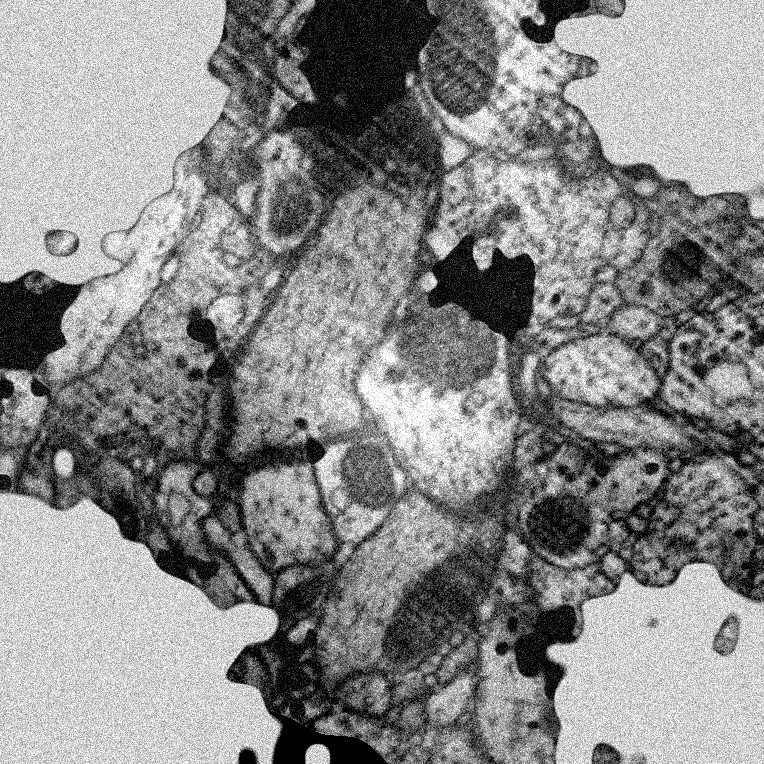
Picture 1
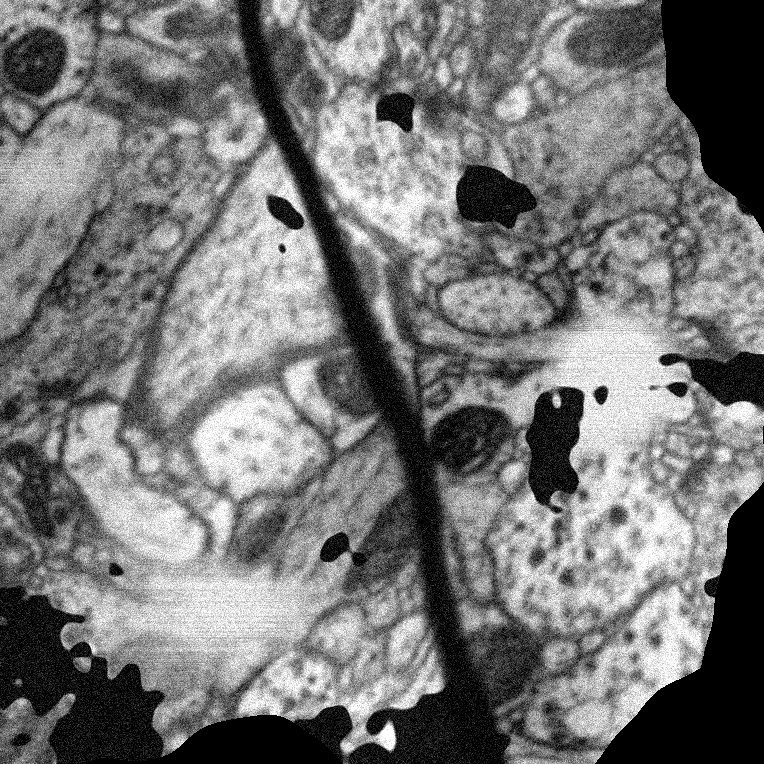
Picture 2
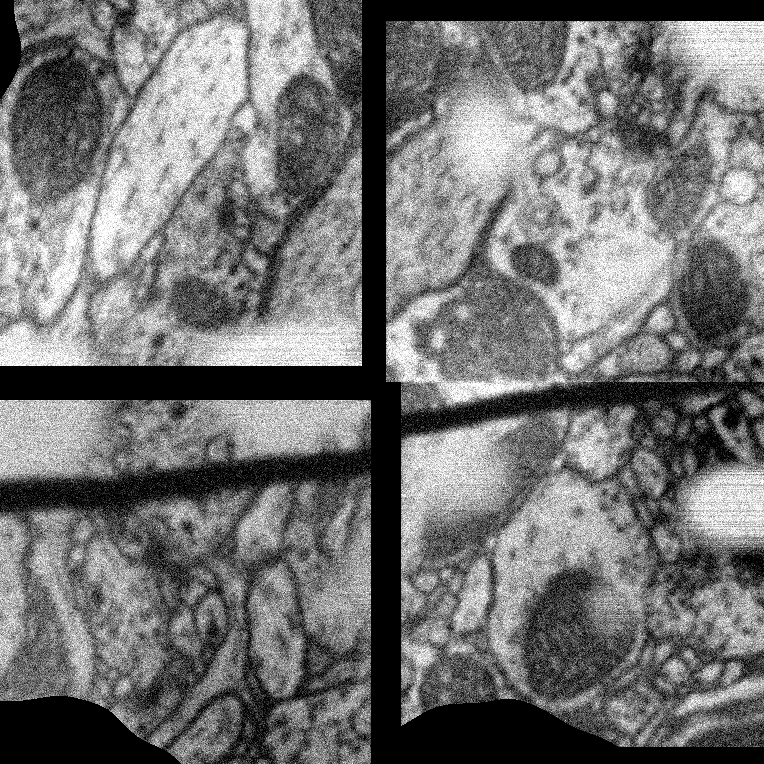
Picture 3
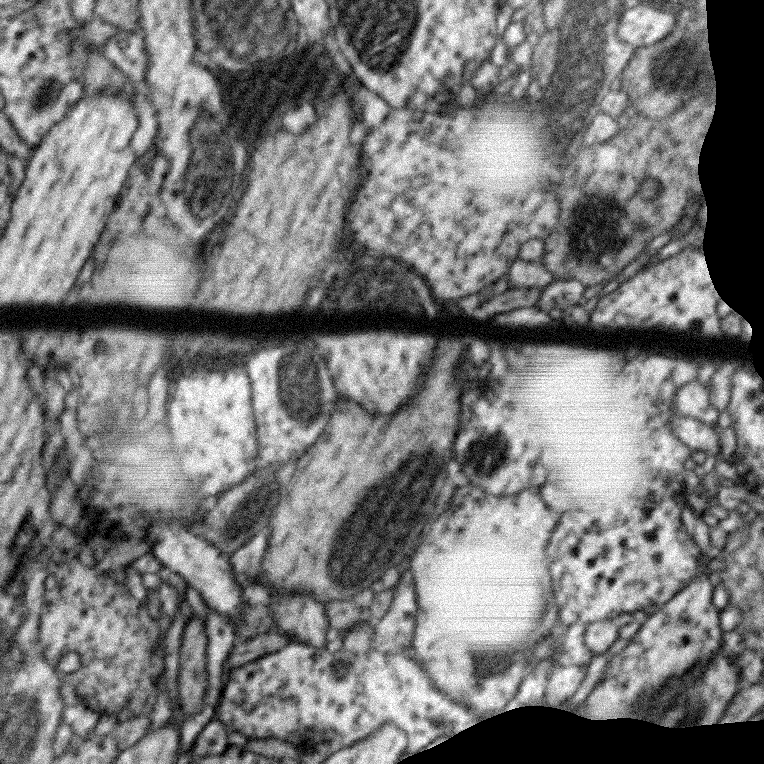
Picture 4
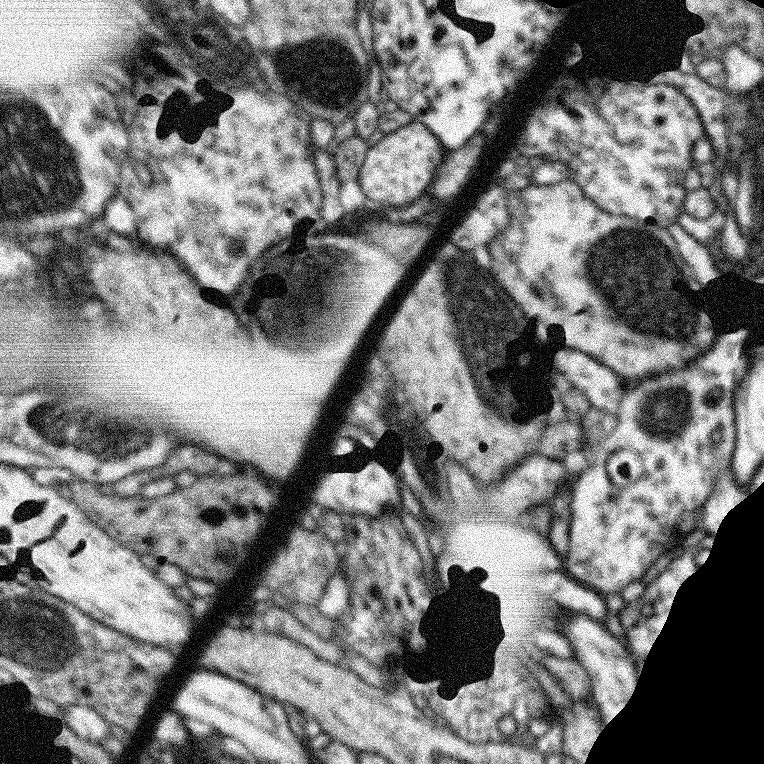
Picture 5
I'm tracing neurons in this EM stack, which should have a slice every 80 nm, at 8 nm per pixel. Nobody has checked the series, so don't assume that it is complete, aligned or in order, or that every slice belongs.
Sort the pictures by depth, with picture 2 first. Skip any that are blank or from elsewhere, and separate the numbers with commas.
2, 1, 4, 5, 3

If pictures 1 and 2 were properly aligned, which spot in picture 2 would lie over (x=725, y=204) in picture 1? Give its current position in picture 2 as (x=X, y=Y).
(x=587, y=127)

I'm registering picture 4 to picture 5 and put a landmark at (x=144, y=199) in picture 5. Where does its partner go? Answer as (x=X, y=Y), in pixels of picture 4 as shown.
(x=400, y=127)

